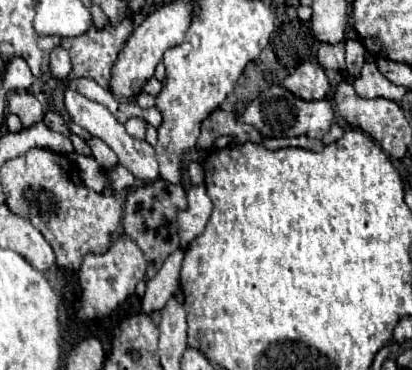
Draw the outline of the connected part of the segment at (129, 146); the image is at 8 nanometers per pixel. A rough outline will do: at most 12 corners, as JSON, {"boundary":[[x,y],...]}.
{"boundary":[[65,91],[73,123],[103,139],[139,181],[159,179],[155,149],[97,101]]}

